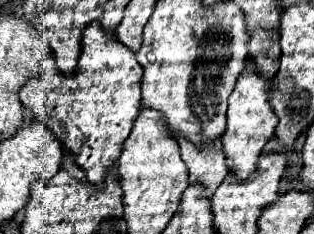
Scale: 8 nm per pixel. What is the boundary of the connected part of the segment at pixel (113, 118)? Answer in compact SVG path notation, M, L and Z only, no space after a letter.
M93 23L93 27L83 31L77 71L71 77L61 75L53 55L49 55L45 59L45 72L29 79L19 97L23 107L33 111L33 117L75 155L75 163L85 171L85 179L101 189L141 111L139 75L143 75L143 69L135 53L123 47L115 35L105 35L99 23Z

